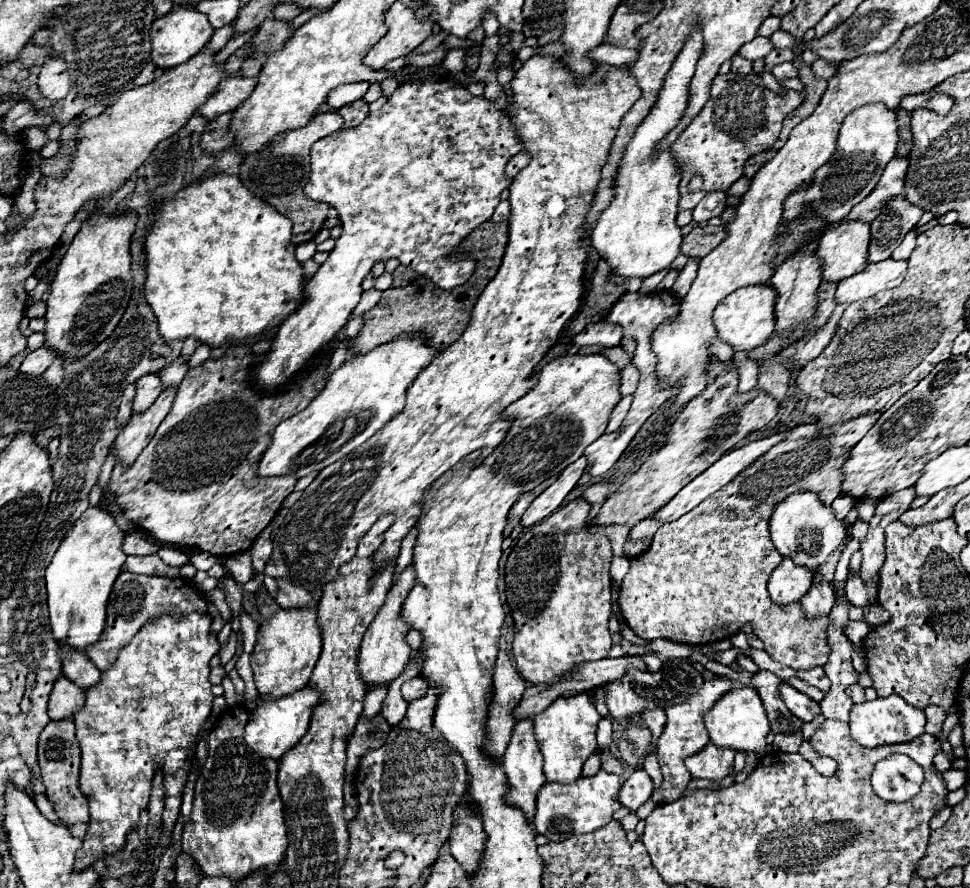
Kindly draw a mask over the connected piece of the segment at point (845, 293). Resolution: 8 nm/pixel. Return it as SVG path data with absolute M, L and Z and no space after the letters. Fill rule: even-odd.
M893 258L881 260L877 264L867 264L861 270L861 274L839 282L835 298L837 302L843 302L843 304L871 298L881 290L899 286L905 278L905 270L907 270L907 262L893 260Z

